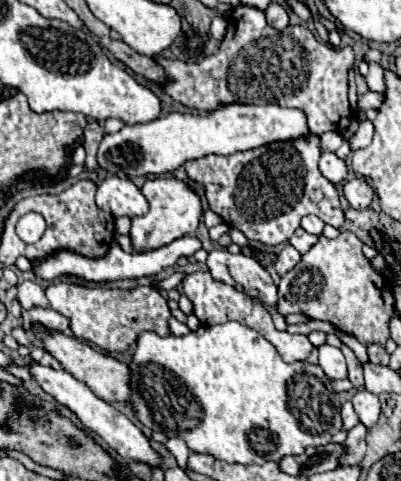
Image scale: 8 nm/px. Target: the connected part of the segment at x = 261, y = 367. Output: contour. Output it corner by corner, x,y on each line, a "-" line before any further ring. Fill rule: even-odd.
239,322
199,326
195,332
185,336
157,336
155,332
141,332
129,370
129,400
143,426
155,432
165,432
165,436
179,436
191,452
209,454
225,462
279,462
283,456
303,454
307,446
323,446
331,442
333,434
343,428
339,414
341,402
337,392
333,394
329,386
325,386
325,372
309,362
283,362
275,346
265,336

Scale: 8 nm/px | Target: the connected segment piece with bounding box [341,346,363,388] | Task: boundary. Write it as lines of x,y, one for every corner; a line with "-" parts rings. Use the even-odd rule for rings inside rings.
343,346
341,350
343,350
345,358
347,358
347,366
349,366
349,380
351,380
351,384
353,384
355,388
363,388
363,368
361,368
361,362
355,358
355,354
353,354
347,346

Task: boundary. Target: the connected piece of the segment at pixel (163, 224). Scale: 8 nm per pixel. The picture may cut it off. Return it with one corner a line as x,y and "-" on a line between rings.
153,178
147,180
141,188
143,196
149,200
149,212
145,216
133,216
131,218
131,244
135,252
149,252
157,250
165,244
171,244
173,240
193,234
197,230
199,218
203,214
199,196
181,180
177,178

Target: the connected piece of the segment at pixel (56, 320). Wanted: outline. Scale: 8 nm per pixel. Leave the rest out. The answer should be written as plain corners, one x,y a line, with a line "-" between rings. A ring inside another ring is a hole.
31,308
31,310
23,310
23,328
29,330
29,326
33,322
39,322
39,324
43,324
49,330
69,332
69,318
61,316
53,308

